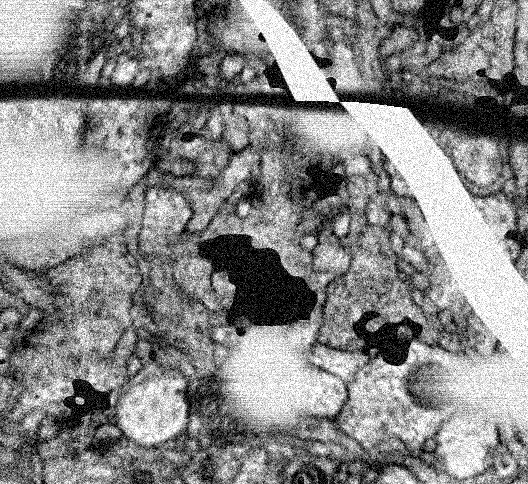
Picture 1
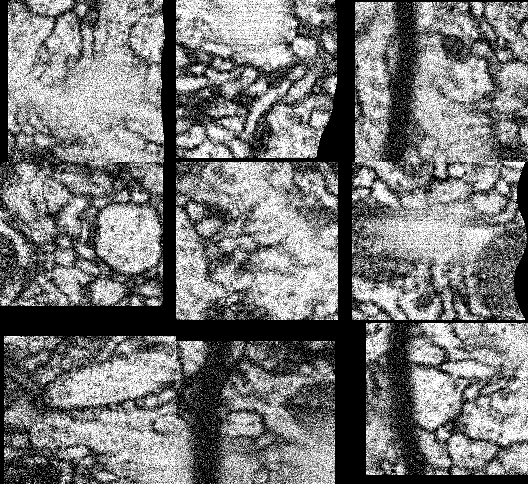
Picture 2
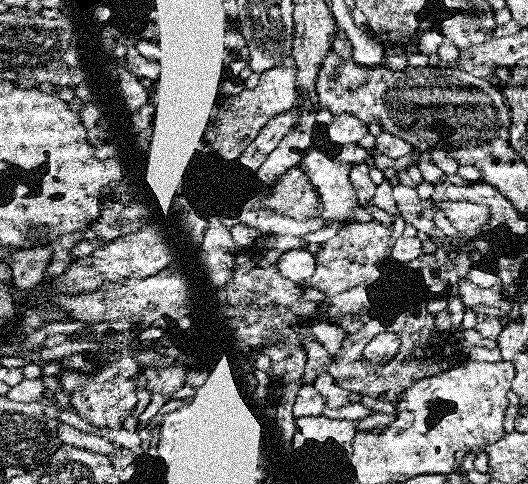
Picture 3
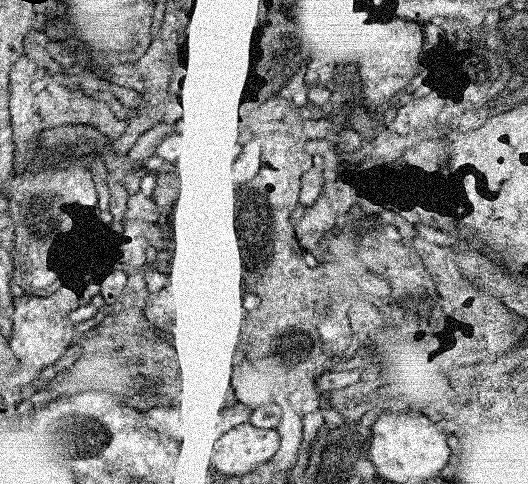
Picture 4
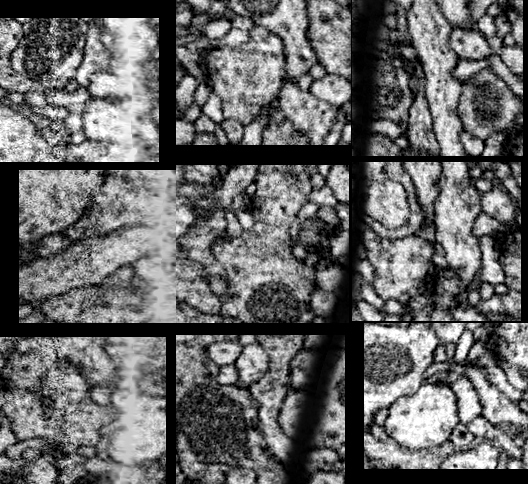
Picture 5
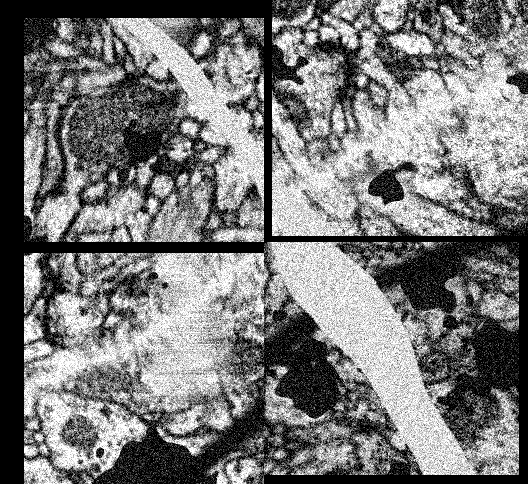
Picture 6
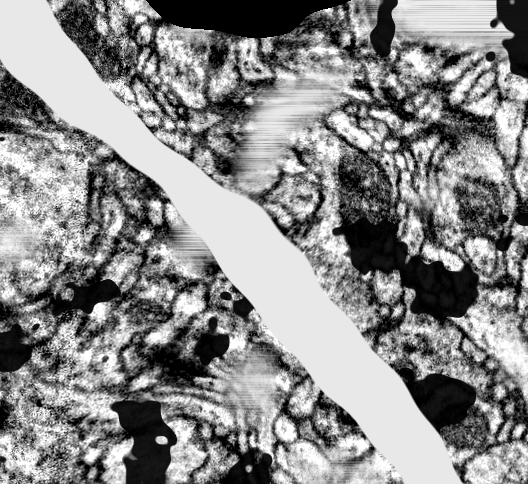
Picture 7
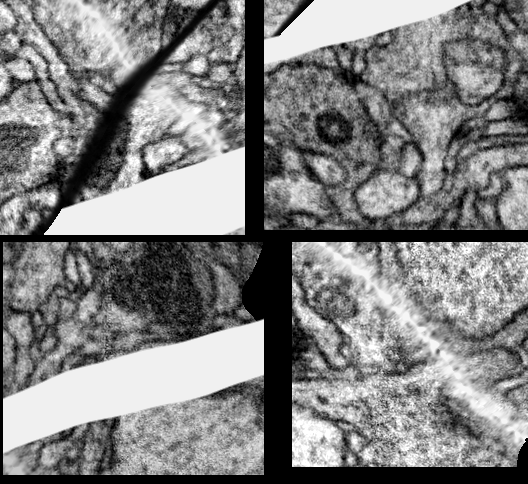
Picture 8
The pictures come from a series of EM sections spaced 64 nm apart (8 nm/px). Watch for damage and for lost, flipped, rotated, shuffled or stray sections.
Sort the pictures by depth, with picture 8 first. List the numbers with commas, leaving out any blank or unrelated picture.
8, 7, 4, 1, 5, 6, 3, 2

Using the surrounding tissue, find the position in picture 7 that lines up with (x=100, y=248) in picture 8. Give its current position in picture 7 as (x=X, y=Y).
(x=130, y=38)

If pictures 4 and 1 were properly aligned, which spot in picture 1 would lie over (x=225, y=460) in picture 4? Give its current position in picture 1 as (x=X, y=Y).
(x=331, y=400)

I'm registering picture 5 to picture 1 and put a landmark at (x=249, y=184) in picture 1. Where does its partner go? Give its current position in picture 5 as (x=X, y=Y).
(x=246, y=196)

